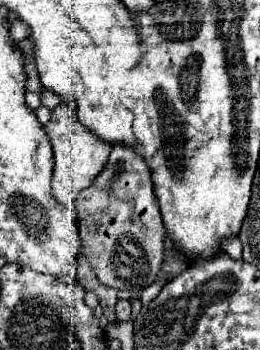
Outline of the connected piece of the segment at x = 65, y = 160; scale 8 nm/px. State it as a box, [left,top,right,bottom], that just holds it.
[44,101,112,206]

